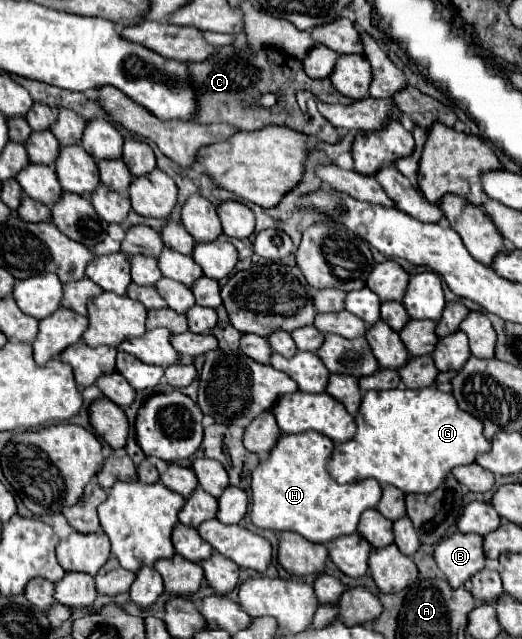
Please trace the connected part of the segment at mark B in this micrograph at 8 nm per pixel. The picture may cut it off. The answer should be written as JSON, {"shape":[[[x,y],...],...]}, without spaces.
{"shape":[[[456,532],[444,538],[434,548],[434,562],[452,588],[462,586],[484,568],[486,558],[482,554],[482,536]]]}

